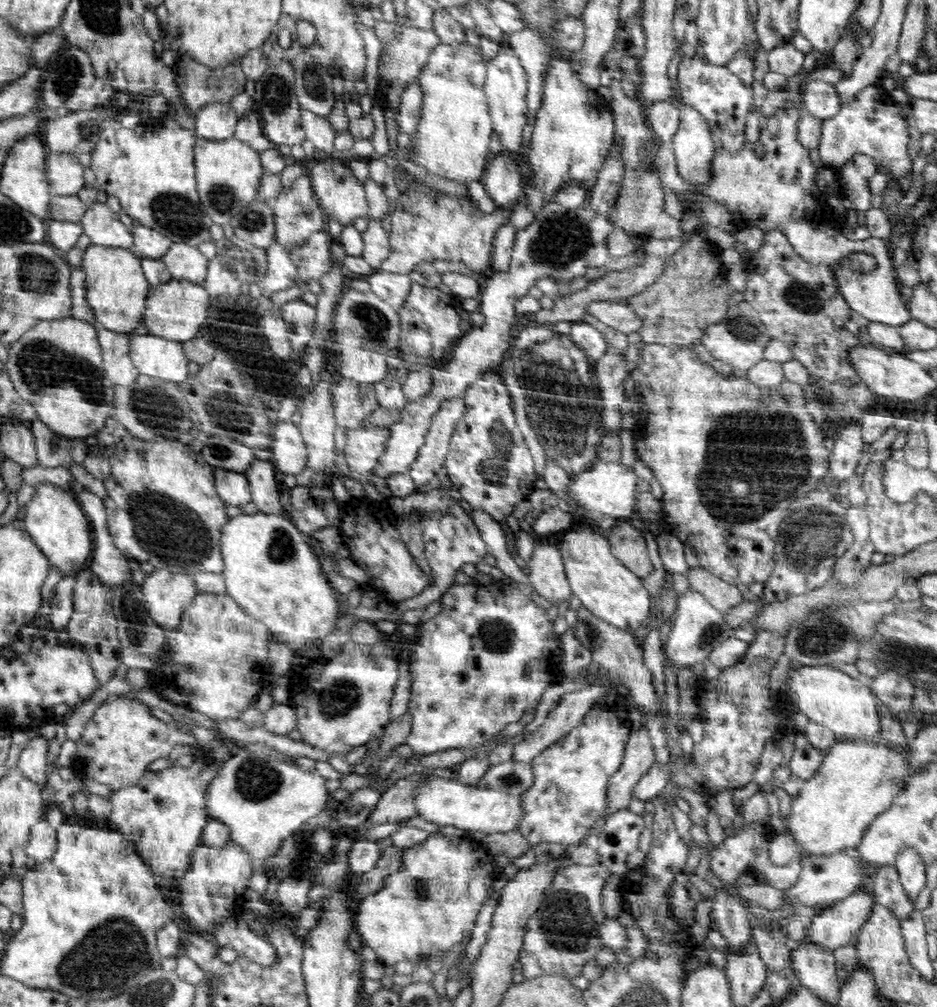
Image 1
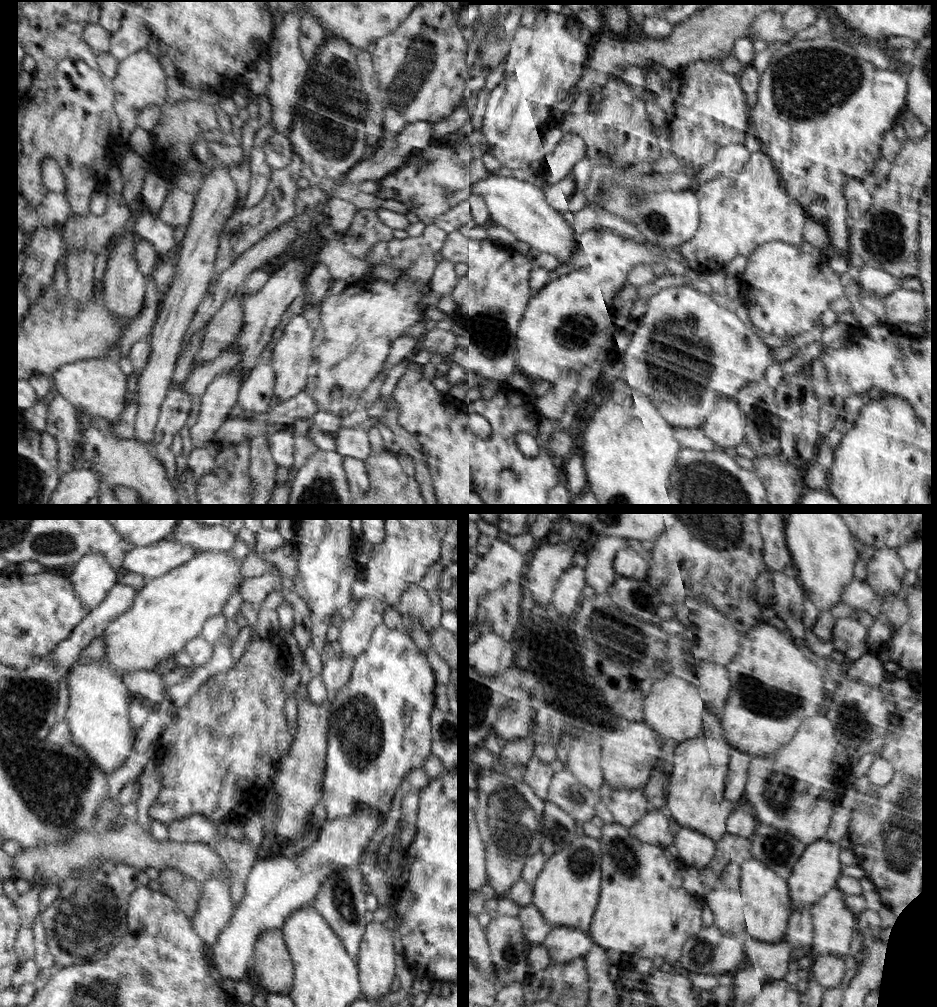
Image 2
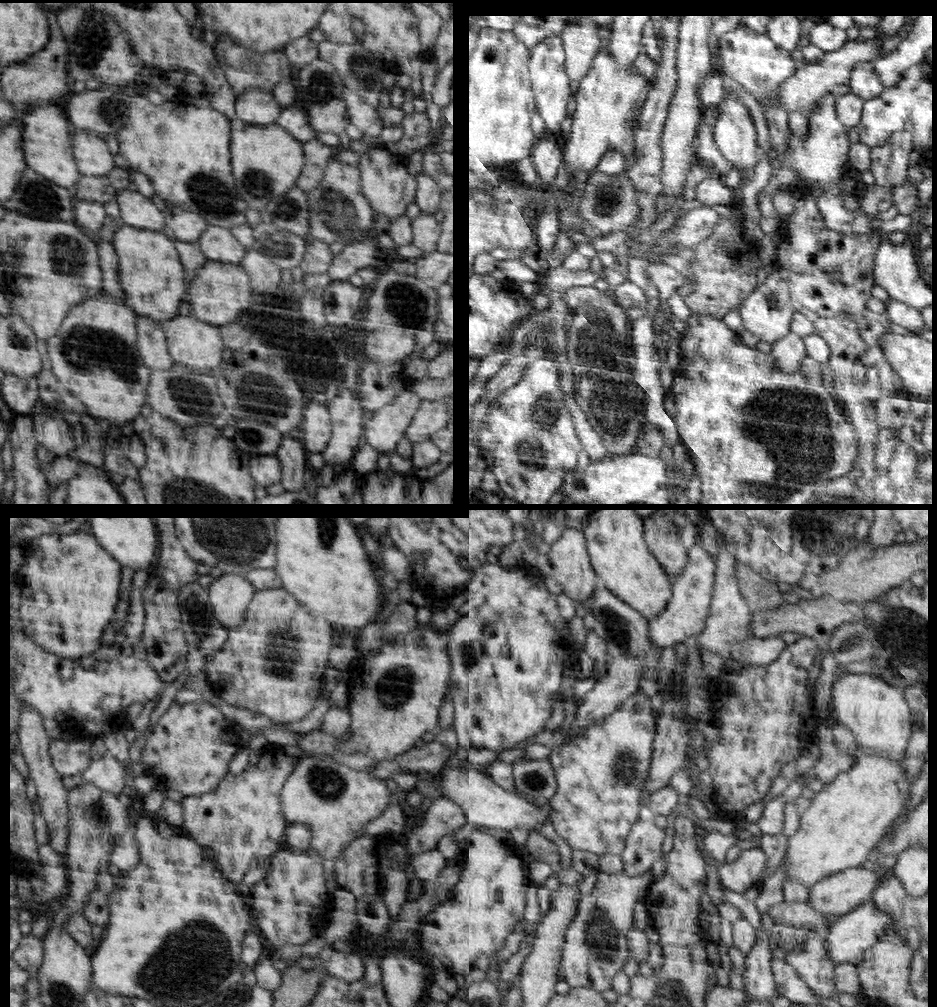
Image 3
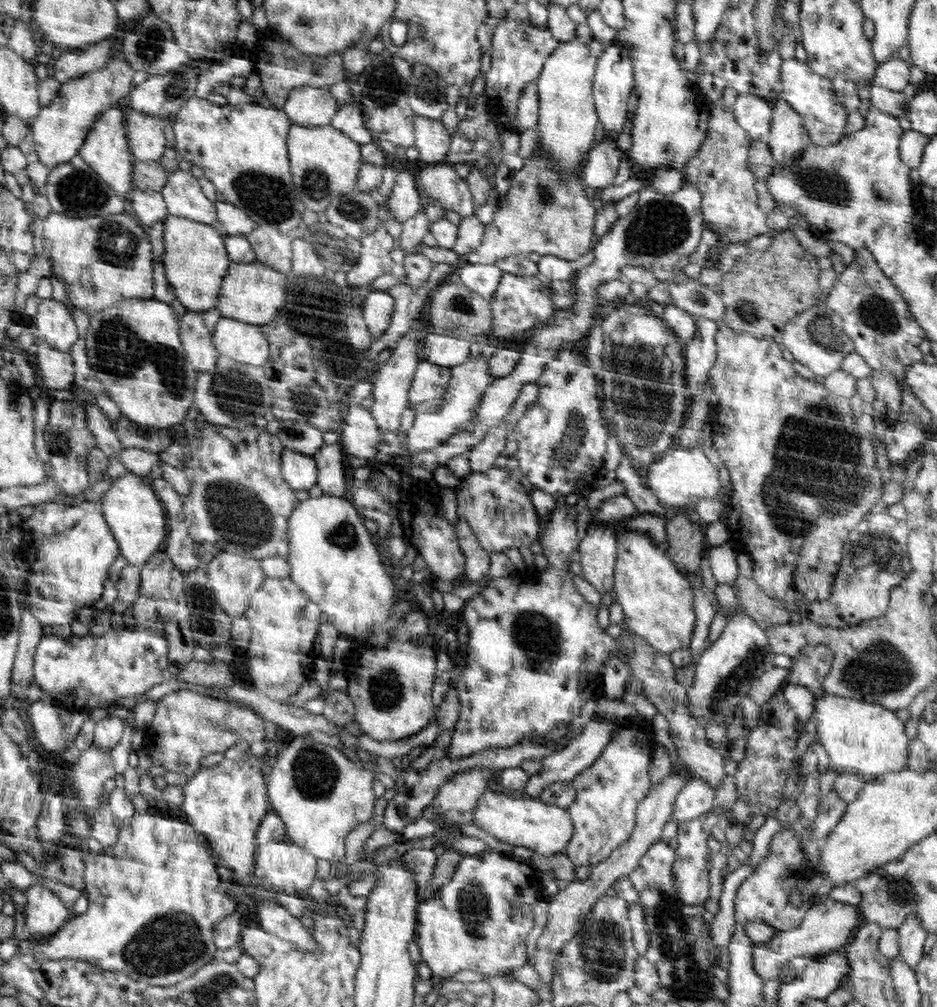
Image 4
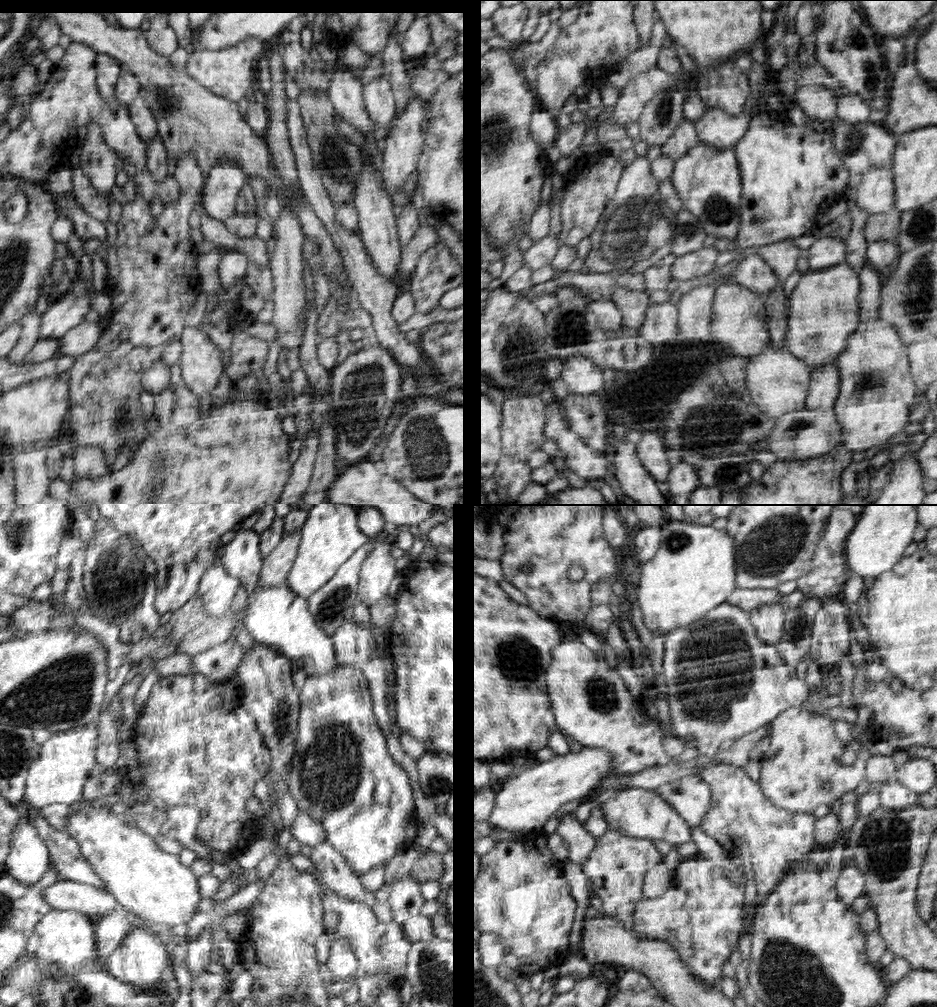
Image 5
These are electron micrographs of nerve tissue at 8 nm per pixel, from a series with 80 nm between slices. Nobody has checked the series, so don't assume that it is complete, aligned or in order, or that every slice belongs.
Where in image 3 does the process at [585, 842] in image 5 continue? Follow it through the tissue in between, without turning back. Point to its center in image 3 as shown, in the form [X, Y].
[444, 816]

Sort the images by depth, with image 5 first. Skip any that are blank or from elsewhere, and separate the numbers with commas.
5, 2, 3, 1, 4

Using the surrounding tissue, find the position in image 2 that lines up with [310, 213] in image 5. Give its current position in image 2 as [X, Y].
[216, 270]

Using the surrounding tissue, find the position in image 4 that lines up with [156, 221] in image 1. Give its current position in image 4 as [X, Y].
[240, 199]

